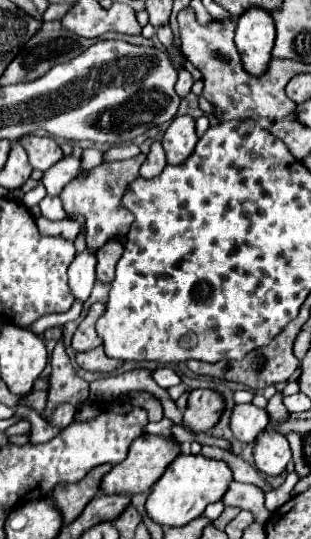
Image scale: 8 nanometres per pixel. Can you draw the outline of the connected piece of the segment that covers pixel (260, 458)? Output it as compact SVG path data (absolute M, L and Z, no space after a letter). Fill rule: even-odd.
M264 429L264 433L260 433L254 443L252 455L256 469L266 475L280 475L292 459L292 451L286 437L274 429Z

